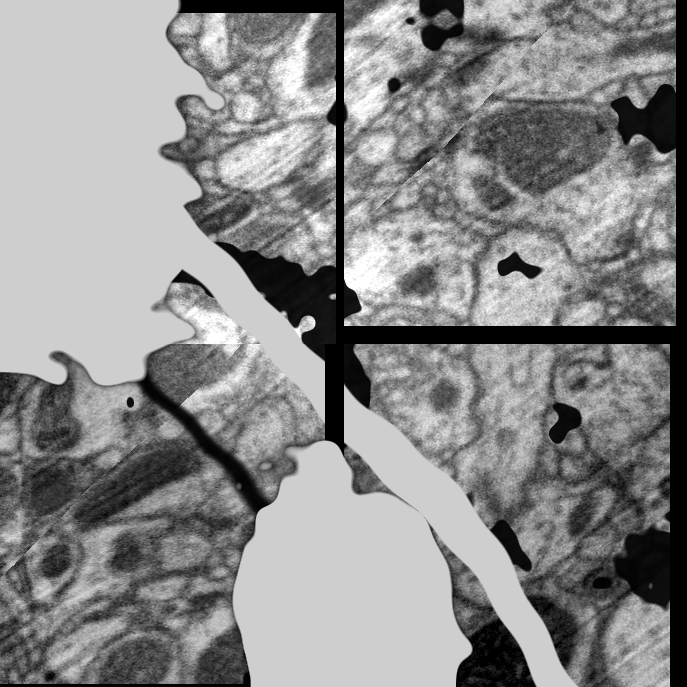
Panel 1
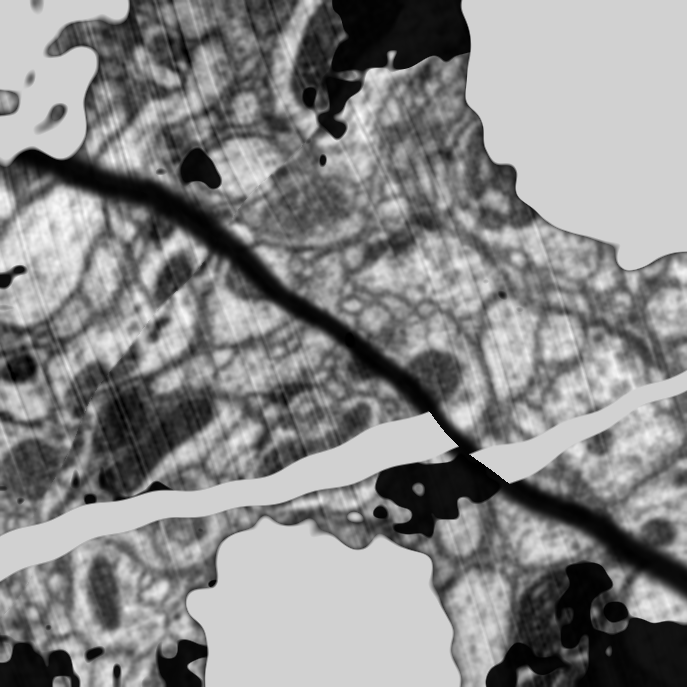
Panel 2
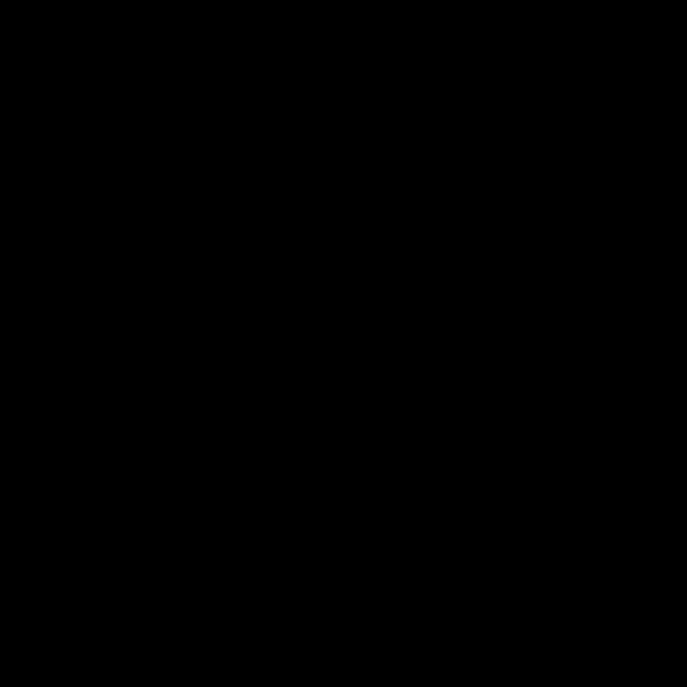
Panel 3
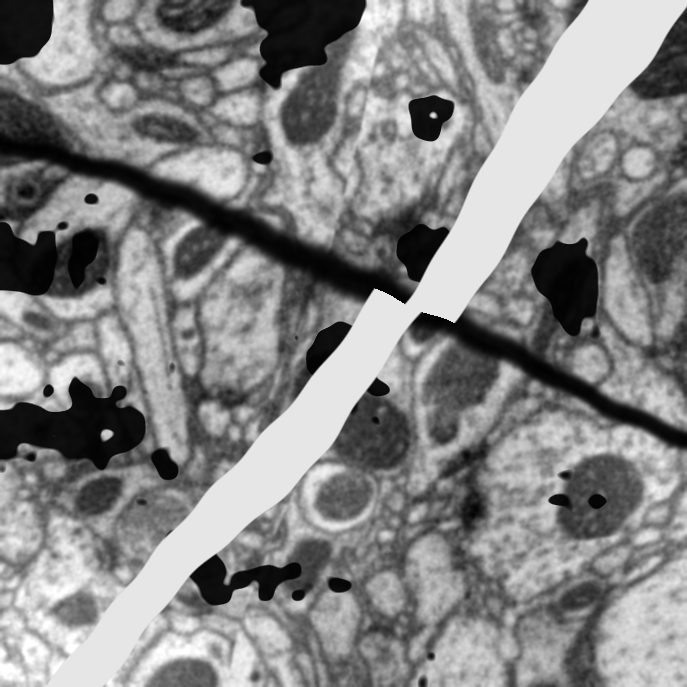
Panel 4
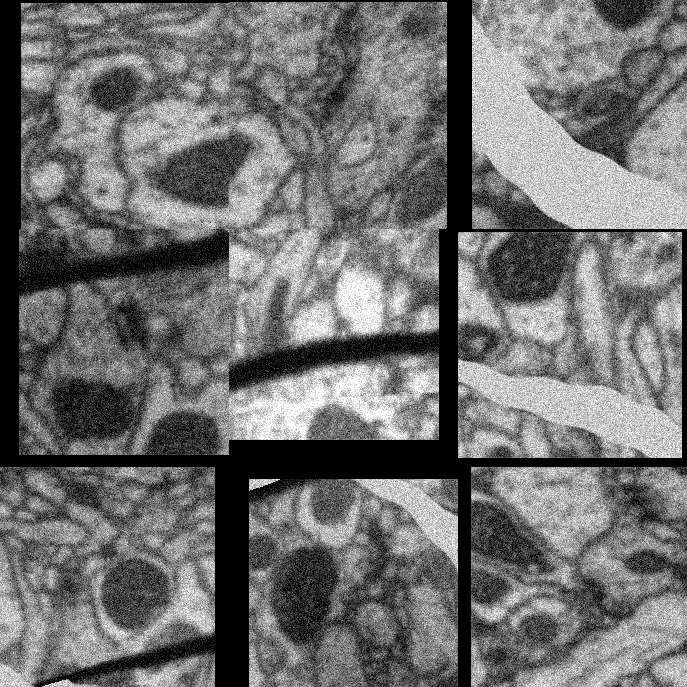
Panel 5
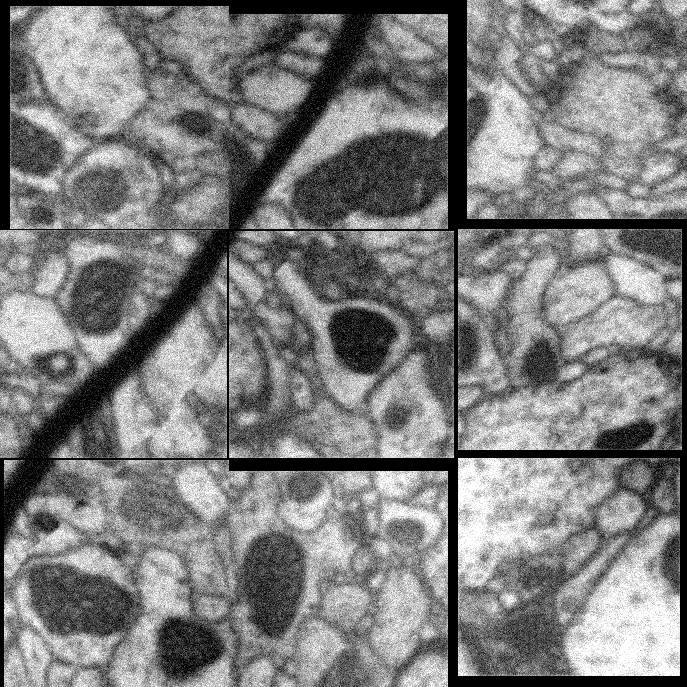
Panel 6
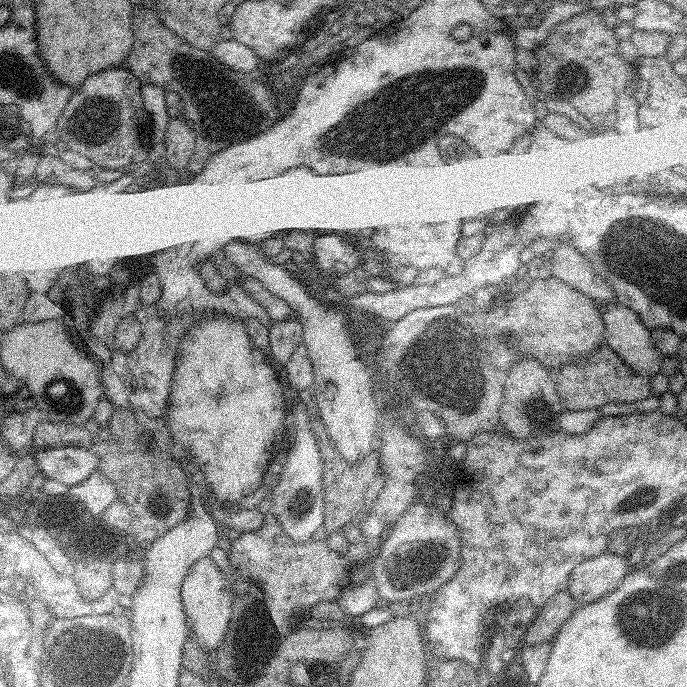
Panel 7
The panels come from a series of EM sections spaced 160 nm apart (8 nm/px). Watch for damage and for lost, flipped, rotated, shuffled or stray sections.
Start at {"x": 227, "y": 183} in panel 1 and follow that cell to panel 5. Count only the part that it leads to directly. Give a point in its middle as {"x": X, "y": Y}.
{"x": 530, "y": 254}

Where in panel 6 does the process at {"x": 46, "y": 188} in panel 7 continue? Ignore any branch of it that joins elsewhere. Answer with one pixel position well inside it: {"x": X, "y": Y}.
{"x": 54, "y": 269}

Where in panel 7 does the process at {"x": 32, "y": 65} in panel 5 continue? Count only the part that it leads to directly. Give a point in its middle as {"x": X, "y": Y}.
{"x": 240, "y": 59}

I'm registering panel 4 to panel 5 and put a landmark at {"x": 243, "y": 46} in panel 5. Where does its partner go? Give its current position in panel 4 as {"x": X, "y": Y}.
{"x": 432, "y": 9}

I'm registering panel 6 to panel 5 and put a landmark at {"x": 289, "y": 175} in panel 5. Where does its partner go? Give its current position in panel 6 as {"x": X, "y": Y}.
{"x": 528, "y": 153}

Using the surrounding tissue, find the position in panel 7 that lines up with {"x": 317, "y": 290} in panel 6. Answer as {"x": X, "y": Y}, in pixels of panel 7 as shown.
{"x": 319, "y": 299}

